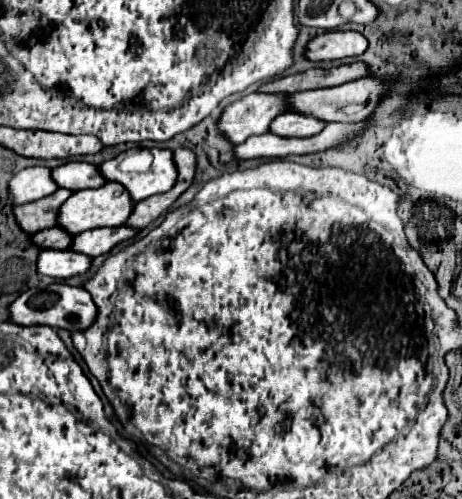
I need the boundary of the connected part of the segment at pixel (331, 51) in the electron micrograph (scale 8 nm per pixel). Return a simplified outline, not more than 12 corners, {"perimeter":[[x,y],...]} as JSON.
{"perimeter":[[332,30],[310,40],[310,60],[360,56],[360,32]]}

